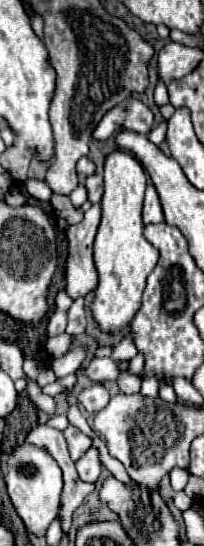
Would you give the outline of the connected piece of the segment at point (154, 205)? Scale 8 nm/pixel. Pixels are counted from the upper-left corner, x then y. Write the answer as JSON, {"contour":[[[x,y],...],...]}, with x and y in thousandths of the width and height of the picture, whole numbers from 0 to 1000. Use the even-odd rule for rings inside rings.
{"contour":[[[730,337],[711,352],[711,374],[701,374],[701,410],[770,410],[770,407],[799,407],[799,381],[779,374],[760,341]]]}

